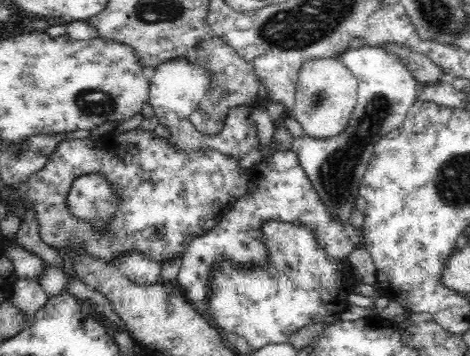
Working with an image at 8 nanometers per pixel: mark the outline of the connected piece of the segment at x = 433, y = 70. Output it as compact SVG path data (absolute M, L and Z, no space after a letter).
M384 43L381 47L390 55L398 57L398 61L402 62L423 86L428 83L438 84L446 76L444 71L424 54L414 52L408 47L396 43Z

